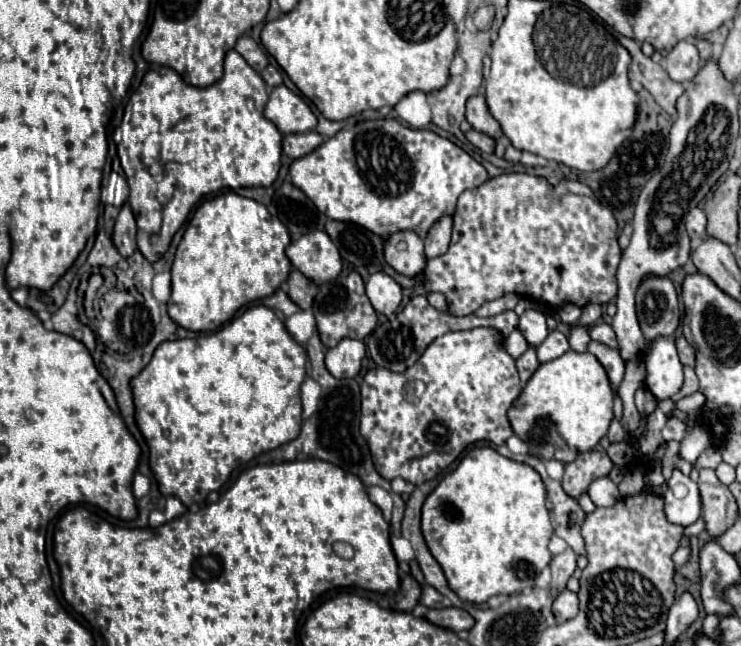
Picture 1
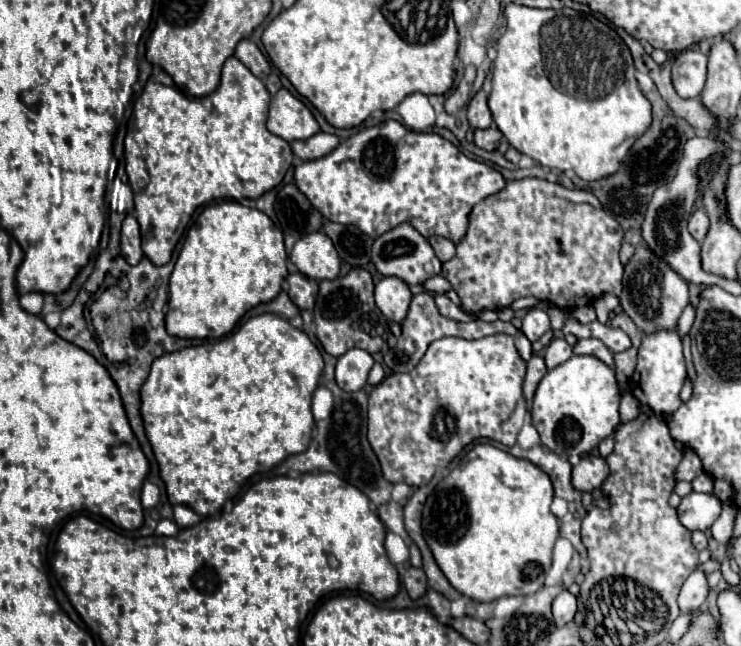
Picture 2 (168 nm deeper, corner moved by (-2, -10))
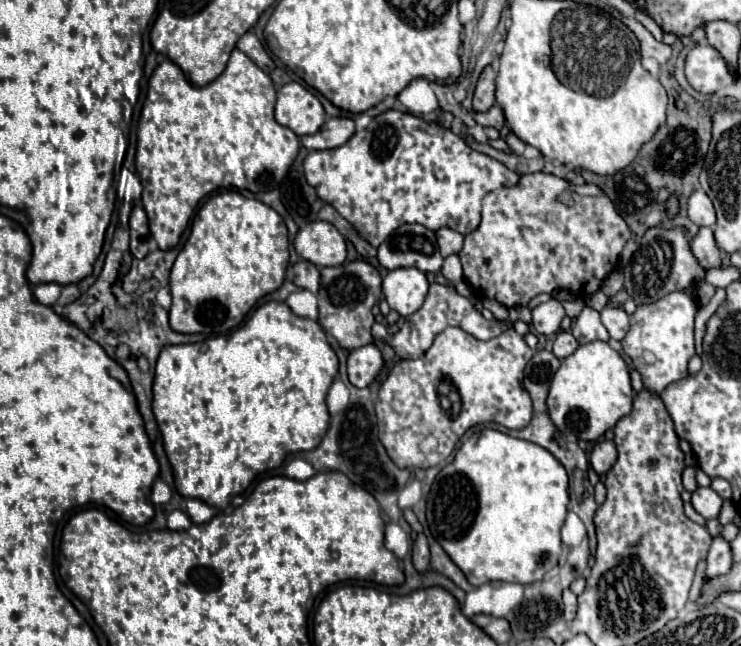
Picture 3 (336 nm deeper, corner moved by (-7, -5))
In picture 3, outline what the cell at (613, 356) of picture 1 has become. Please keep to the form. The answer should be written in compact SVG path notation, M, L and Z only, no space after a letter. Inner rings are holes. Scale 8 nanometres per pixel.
M584 306L582 312L578 314L578 318L574 320L572 334L580 344L588 344L594 340L604 340L604 342L610 340L608 330L600 322L600 312L590 308L590 306Z

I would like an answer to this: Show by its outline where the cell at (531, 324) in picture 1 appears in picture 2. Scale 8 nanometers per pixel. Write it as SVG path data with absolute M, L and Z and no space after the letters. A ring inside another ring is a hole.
M531 309L525 317L523 317L523 327L521 331L525 333L525 337L535 343L545 331L549 331L551 325L549 325L549 317L545 311L541 309Z

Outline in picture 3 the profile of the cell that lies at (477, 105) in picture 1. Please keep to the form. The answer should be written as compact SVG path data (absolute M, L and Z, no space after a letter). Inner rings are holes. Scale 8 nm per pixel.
M486 66L478 78L476 90L474 90L474 110L476 112L486 112L488 108L494 106L494 80L496 80L496 72L492 70L492 66Z

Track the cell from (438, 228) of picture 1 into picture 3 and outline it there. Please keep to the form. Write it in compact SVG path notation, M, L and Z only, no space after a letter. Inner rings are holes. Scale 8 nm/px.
M440 228L436 232L436 238L438 238L438 246L444 258L450 254L458 254L464 246L464 236L452 228Z

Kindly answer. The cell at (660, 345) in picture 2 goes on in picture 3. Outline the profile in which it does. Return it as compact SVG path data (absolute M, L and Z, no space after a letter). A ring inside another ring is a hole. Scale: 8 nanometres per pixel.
M674 290L652 304L640 304L630 316L630 330L622 340L622 350L642 374L644 386L656 390L656 394L664 386L688 376L688 360L694 356L694 316L698 308L694 292Z

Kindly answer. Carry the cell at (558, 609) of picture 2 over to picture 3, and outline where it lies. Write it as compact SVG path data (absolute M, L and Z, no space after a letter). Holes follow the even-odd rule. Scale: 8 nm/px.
M564 590L564 618L566 618L566 622L572 622L574 620L576 608L578 608L576 594L572 590Z

